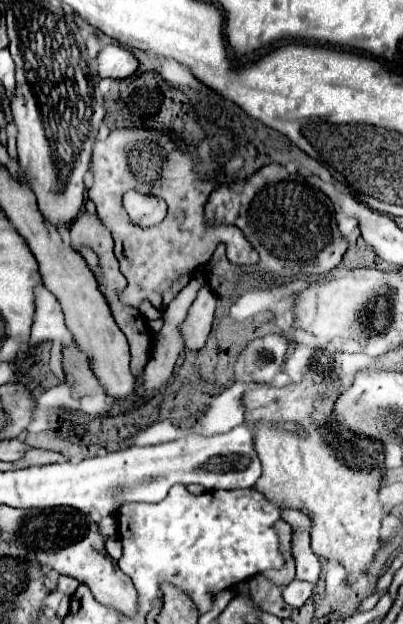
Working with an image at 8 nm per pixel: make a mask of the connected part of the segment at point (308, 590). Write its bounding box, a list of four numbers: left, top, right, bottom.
[283,579,315,607]

